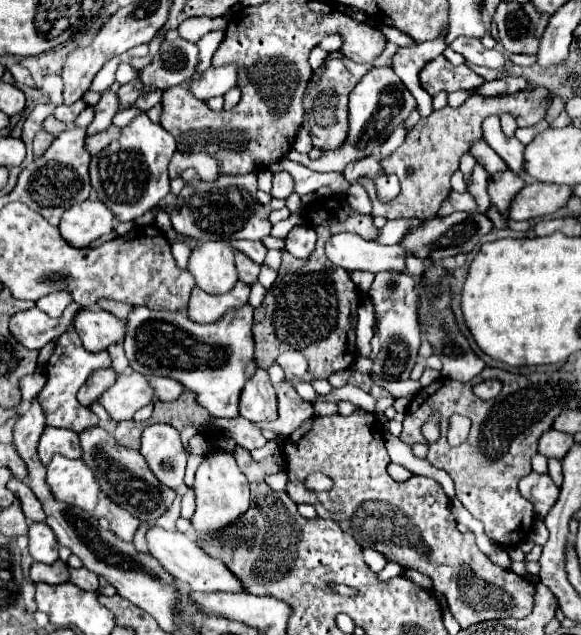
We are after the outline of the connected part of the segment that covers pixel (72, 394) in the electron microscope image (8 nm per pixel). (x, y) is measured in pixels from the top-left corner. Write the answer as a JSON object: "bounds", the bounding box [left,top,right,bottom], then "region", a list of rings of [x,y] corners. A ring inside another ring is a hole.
{"bounds":[38,329,111,433],"region":[[[68,329],[64,335],[58,337],[56,341],[56,349],[54,349],[54,355],[52,359],[48,361],[46,365],[46,385],[42,389],[42,393],[38,395],[38,401],[44,409],[44,415],[46,415],[46,425],[52,425],[52,427],[64,427],[64,429],[72,429],[76,433],[88,429],[88,427],[94,427],[98,425],[98,417],[82,407],[76,399],[76,393],[78,389],[90,379],[90,375],[94,371],[100,371],[100,369],[108,369],[111,366],[111,358],[107,351],[100,351],[98,353],[90,353],[82,347],[82,341],[78,337],[78,333],[74,329]]]}

